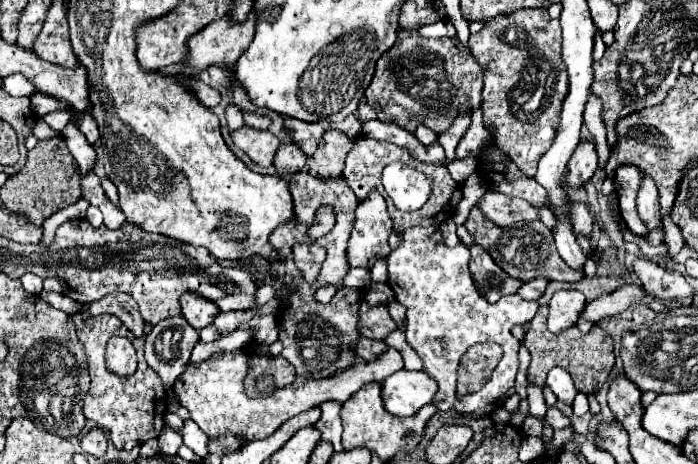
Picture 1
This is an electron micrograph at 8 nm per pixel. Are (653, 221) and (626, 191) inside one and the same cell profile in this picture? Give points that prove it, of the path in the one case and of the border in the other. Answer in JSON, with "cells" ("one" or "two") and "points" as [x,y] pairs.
{"cells":"two","points":[[644,173],[641,176],[640,186],[637,188],[635,202],[638,215],[646,224],[647,232]]}

